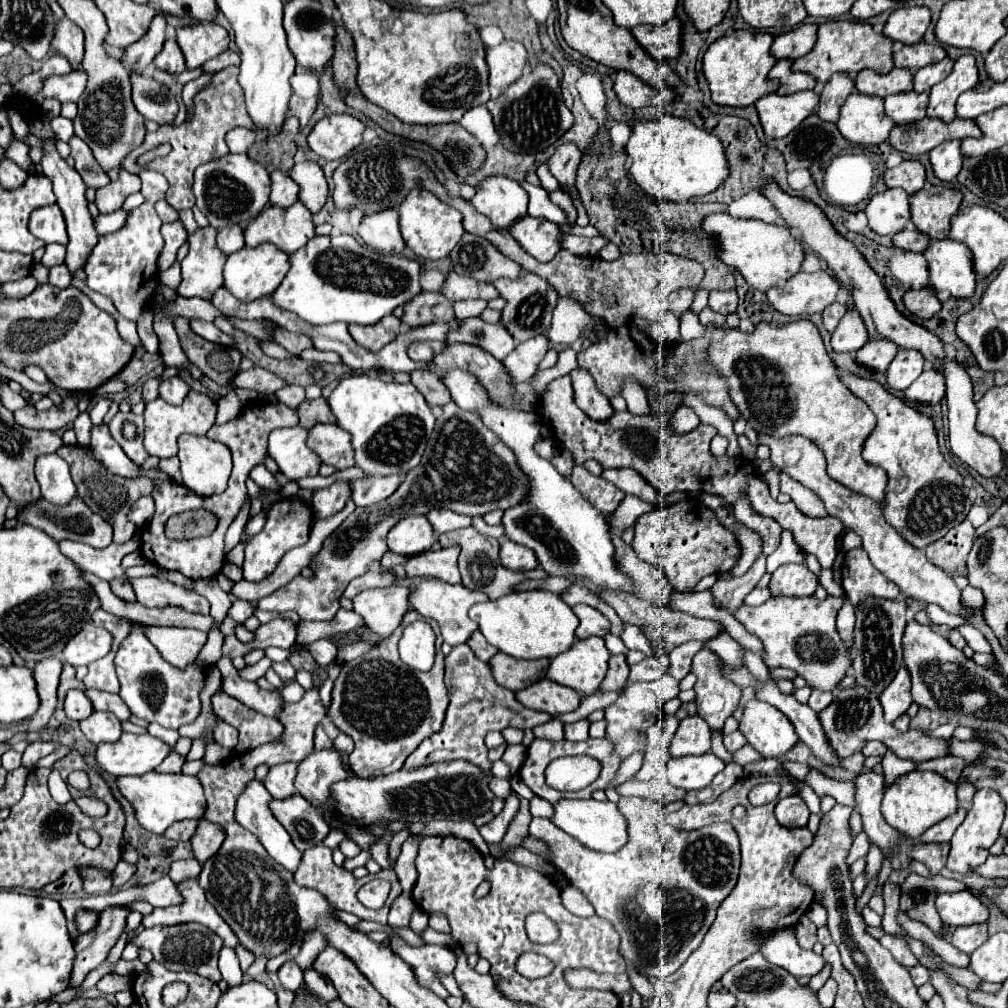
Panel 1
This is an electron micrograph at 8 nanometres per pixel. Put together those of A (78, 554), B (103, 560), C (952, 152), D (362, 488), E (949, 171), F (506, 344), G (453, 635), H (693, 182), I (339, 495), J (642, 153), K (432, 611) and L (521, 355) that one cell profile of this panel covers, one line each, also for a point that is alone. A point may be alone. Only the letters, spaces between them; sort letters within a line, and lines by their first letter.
A B
C E
D
F
G K
H J
I
L

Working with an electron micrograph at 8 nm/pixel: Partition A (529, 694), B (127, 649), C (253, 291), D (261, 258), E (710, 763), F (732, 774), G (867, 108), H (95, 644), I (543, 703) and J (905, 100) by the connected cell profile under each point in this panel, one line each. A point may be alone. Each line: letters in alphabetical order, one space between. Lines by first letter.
A I
B
C D
E
F
G
H
J

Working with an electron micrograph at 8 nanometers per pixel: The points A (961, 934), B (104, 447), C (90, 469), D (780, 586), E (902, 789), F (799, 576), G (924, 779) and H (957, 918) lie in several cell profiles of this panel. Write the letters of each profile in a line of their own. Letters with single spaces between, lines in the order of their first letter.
A
B
C
D F
E G
H

